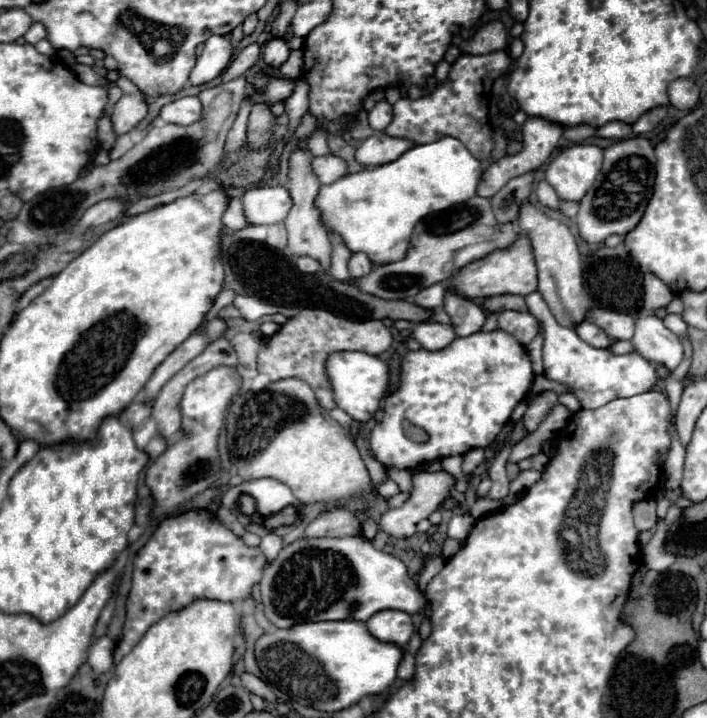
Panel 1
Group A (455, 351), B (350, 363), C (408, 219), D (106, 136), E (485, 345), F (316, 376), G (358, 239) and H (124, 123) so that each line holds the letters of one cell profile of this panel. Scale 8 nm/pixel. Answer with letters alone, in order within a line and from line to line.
A E
B
C G
D
F
H

